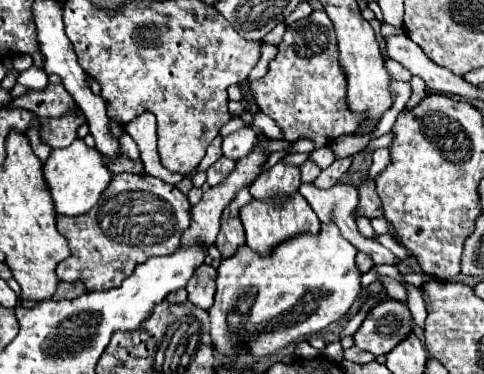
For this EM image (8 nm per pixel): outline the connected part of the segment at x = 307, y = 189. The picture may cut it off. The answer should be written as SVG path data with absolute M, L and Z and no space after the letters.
M303 183L301 189L299 189L299 193L307 199L307 203L309 203L311 209L317 213L317 217L319 217L321 223L335 223L337 229L341 231L341 235L345 235L345 239L351 241L353 247L357 247L359 251L371 255L371 259L373 259L375 265L393 265L393 263L395 263L395 255L393 255L389 249L385 249L385 247L379 245L377 241L367 239L367 237L363 237L363 235L359 233L359 229L357 229L357 225L355 225L355 217L353 217L353 211L355 211L357 201L359 201L359 195L357 195L357 189L355 189L355 187L339 183L339 185L335 185L335 187L327 189L327 191L323 191L323 189L317 189L313 183Z

